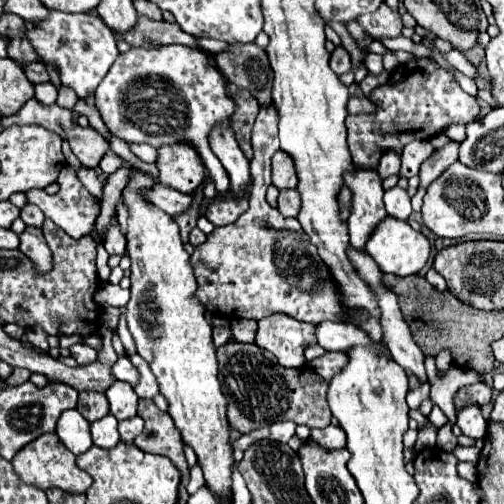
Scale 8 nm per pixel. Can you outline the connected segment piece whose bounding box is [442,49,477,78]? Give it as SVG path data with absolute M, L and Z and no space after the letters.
M452 49L447 53L442 53L442 57L444 57L444 59L446 59L452 67L456 68L464 75L472 78L474 78L476 75L477 77L475 67L466 60L463 52Z

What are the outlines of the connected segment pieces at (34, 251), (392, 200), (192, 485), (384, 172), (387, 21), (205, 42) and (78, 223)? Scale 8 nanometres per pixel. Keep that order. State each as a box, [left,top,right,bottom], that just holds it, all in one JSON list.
[[18,227,52,271],[384,187,412,219],[188,463,204,493],[378,151,400,179],[358,3,402,39],[198,38,228,54],[26,167,100,237]]

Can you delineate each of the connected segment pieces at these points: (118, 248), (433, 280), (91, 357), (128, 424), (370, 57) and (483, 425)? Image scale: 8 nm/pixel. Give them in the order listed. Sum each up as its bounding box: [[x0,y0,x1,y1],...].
[[104,215,126,255],[428,269,448,291],[70,343,98,365],[118,417,144,443],[366,53,384,75],[456,403,488,439]]

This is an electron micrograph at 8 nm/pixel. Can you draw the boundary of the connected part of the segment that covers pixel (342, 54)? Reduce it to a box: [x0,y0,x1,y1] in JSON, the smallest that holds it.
[330,45,352,75]

